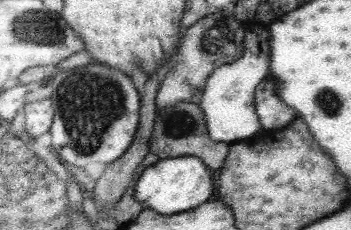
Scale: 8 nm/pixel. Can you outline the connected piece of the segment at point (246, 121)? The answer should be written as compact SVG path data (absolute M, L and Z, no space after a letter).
M252 21L248 25L244 27L242 55L214 69L209 79L206 80L203 96L200 98L199 106L205 114L205 127L209 138L214 142L225 142L232 145L242 139L246 140L246 137L252 139L252 135L260 131L260 121L257 118L256 105L252 105L252 99L256 99L256 85L260 85L268 73L269 37L267 29L258 27L262 23L256 22L254 25Z

